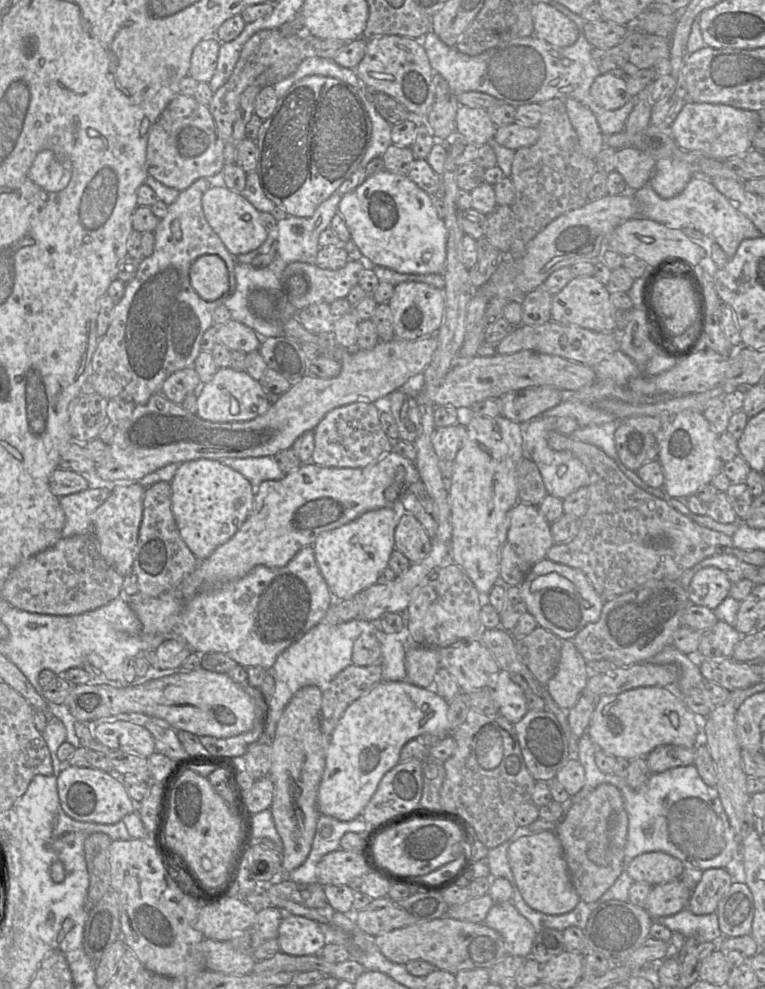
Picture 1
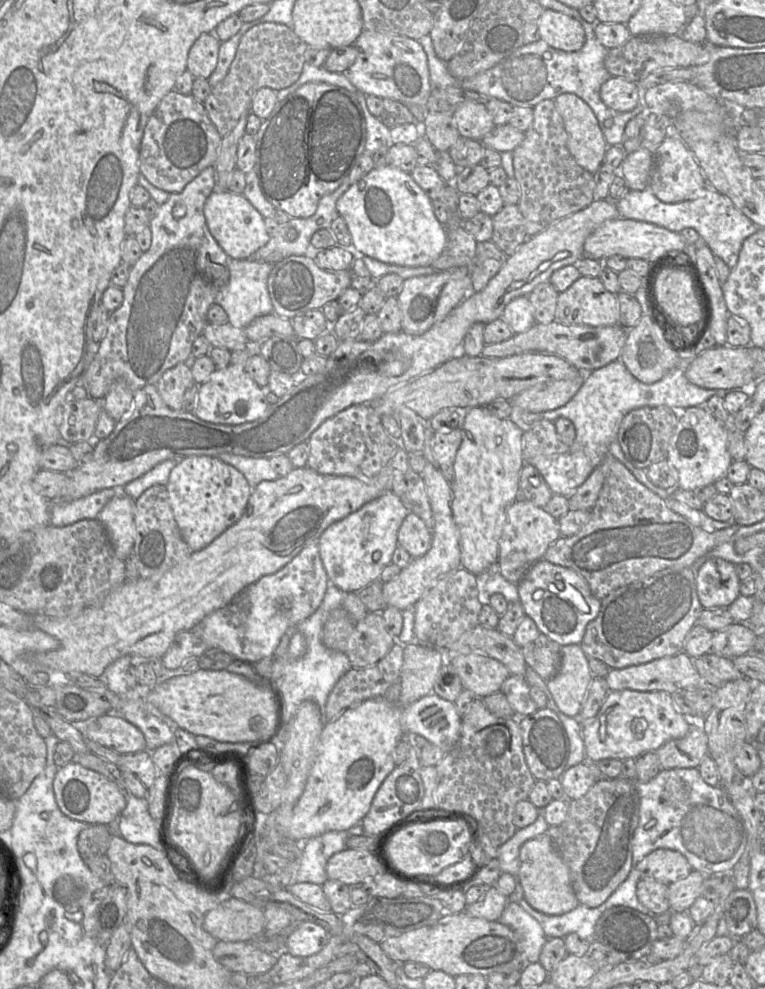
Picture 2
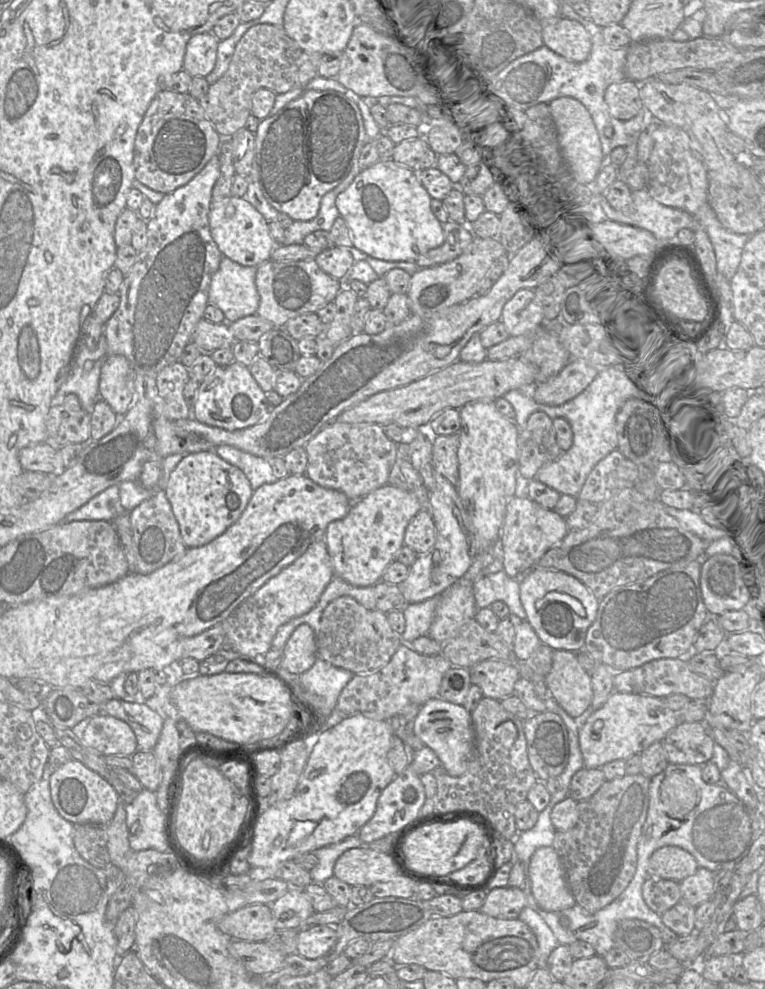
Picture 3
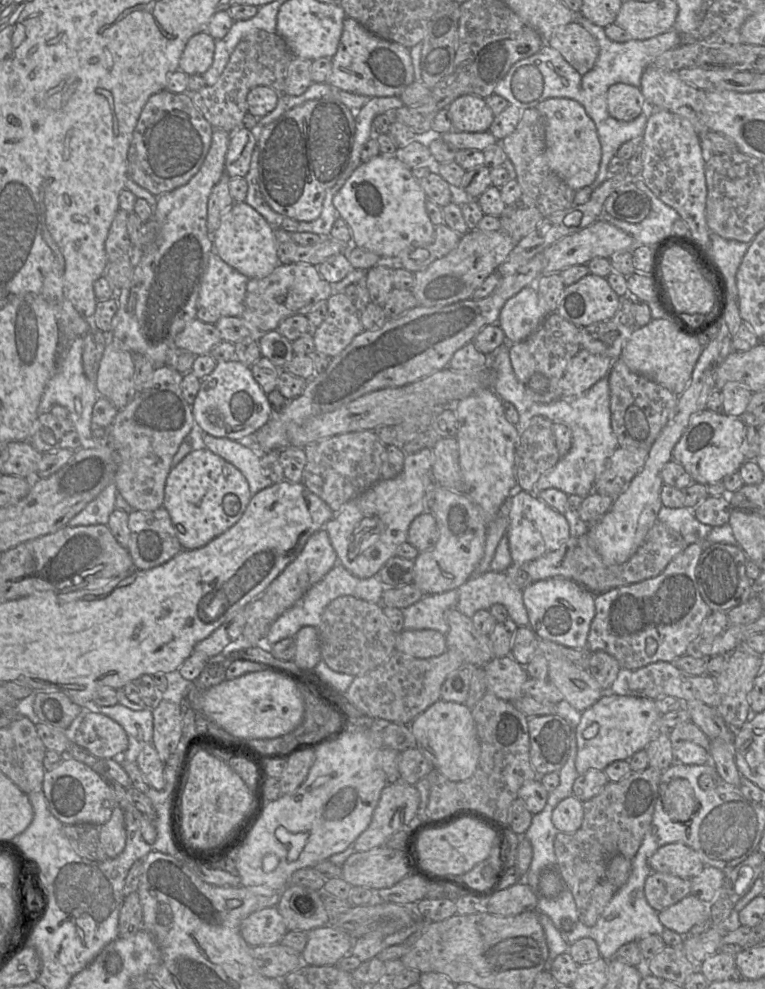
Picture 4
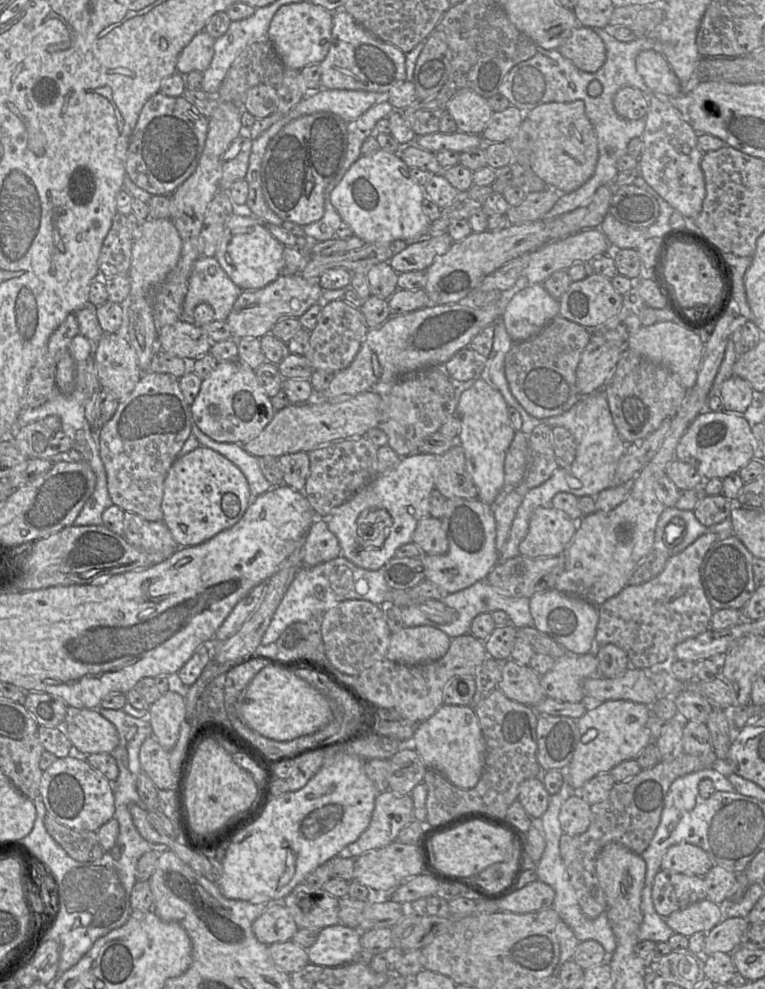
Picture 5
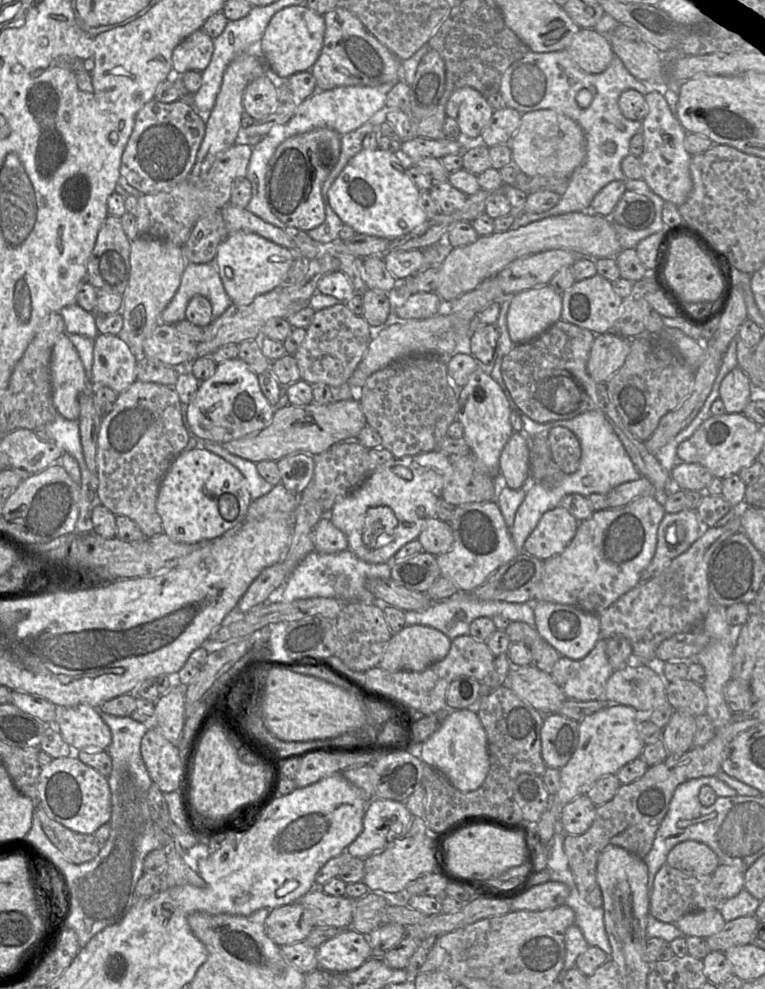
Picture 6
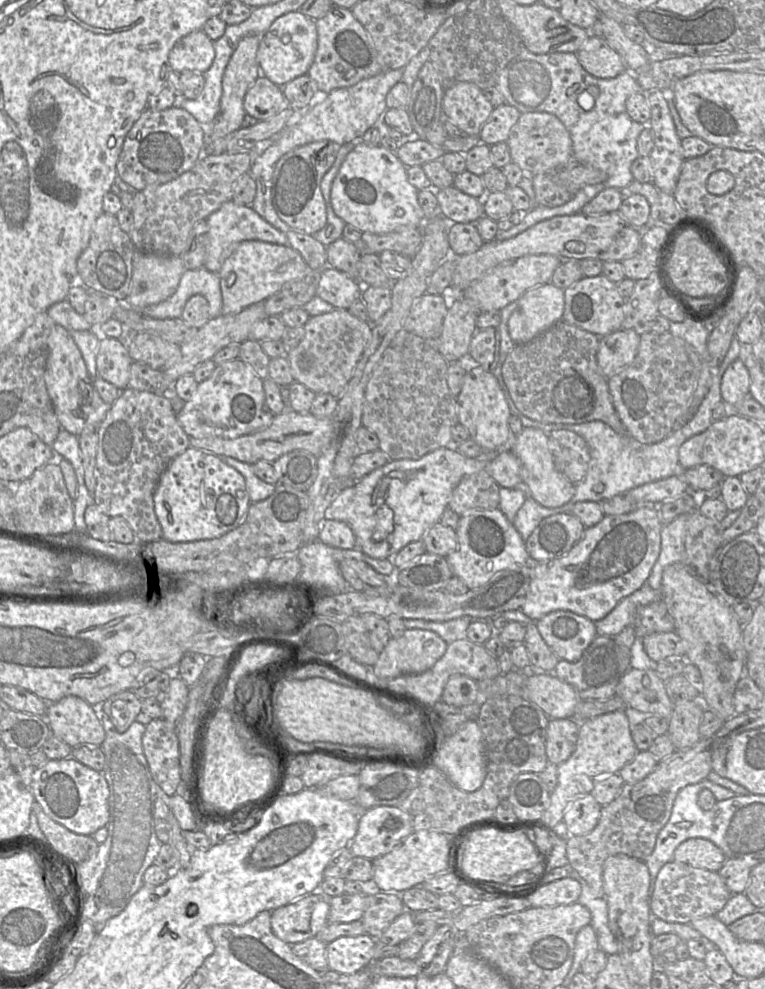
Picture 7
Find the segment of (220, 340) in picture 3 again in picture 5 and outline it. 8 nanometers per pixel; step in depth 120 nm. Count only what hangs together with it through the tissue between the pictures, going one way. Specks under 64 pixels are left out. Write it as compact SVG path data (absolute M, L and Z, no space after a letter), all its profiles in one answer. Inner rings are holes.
M180 319L157 333L158 348L184 360L195 360L209 353L213 342L201 326Z

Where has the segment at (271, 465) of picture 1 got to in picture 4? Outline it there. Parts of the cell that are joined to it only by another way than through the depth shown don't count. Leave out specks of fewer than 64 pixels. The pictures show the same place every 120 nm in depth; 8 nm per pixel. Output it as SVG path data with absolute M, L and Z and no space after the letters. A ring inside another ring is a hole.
M202 433L201 443L214 454L230 462L244 475L252 496L273 484L272 480L263 473L260 452L255 448L254 437L235 441Z

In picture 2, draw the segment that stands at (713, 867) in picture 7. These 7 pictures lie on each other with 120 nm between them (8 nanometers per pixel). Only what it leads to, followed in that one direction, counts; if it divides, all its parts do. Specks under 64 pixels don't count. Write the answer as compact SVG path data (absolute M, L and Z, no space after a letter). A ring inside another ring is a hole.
M659 848L646 855L636 866L642 879L669 885L689 875L692 867L678 851Z

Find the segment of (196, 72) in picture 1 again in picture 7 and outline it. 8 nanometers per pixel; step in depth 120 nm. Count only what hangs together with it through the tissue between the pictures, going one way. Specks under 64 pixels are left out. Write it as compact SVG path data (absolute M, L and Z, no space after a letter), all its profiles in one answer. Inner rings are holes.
M196 30L182 37L171 48L168 61L173 71L184 70L204 73L215 57L214 43L203 30Z

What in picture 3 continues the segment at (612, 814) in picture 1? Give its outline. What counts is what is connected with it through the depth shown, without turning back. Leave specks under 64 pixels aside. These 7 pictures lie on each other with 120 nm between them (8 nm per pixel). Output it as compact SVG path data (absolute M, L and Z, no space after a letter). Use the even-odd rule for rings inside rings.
M643 774L624 775L606 780L588 799L578 803L578 822L570 830L556 830L553 848L565 870L568 887L586 912L594 914L616 899L631 881L637 865L637 845L649 808L651 778Z

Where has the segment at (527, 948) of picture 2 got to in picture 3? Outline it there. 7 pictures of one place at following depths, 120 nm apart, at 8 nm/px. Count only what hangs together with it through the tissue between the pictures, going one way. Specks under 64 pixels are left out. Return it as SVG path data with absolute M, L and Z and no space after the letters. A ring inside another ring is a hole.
M523 908L518 919L531 929L537 939L537 967L546 968L550 953L559 945L557 939L543 918L532 908Z

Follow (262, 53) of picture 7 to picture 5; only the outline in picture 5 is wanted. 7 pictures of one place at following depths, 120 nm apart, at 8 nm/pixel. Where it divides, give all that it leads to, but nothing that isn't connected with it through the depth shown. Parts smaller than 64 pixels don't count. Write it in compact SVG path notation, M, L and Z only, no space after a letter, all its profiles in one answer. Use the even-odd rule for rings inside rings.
M310 1L291 3L278 9L270 22L268 38L285 69L301 70L324 60L330 47L332 15L330 11Z

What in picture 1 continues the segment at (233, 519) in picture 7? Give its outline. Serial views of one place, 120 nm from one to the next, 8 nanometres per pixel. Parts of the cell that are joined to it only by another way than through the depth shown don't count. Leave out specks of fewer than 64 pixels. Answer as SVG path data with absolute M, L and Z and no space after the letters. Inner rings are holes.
M216 459L181 463L170 484L171 508L180 536L199 561L229 540L253 507L255 488L241 473Z

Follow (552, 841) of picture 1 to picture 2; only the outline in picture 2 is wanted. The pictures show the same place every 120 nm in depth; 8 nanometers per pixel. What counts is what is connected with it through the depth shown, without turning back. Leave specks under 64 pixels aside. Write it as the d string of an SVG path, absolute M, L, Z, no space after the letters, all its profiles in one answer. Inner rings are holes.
M547 833L526 841L520 848L519 859L520 883L527 902L534 909L547 915L562 915L579 905L568 868Z

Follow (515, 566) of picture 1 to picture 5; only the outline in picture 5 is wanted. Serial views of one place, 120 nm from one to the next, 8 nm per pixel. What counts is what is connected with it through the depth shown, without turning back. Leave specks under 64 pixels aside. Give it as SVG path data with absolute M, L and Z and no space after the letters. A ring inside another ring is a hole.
M553 507L536 508L519 554L529 558L554 557L566 549L576 532L574 521Z

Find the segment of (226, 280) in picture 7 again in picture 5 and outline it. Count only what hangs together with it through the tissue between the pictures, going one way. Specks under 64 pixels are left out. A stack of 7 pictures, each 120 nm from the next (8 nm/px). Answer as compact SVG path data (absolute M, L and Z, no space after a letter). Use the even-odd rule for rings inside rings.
M233 213L225 224L215 258L231 281L241 290L260 289L273 282L284 265L284 245L264 226L266 222L243 214Z

